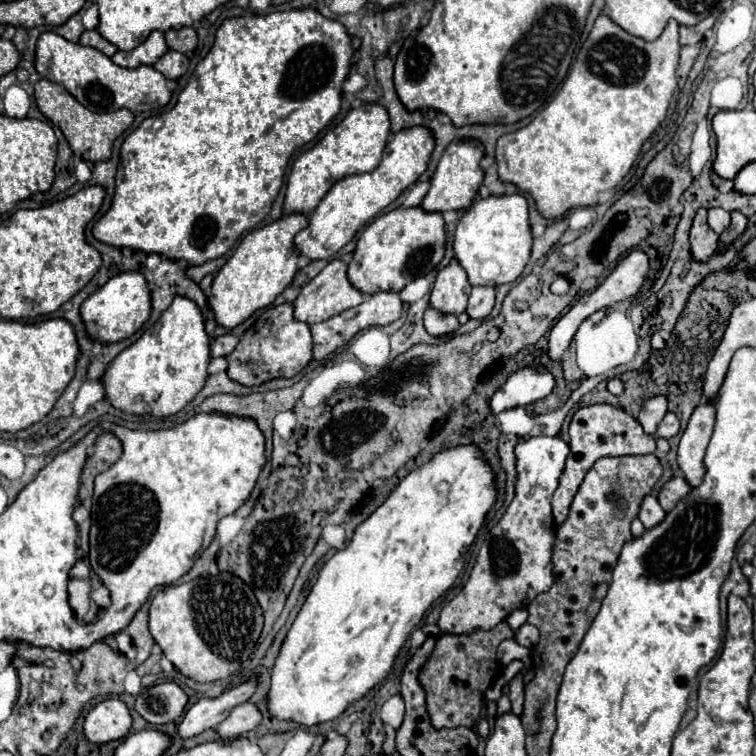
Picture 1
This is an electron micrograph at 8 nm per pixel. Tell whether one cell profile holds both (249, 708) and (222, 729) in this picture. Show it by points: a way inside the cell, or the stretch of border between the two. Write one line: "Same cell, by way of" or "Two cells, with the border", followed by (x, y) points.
Same cell, by way of (234, 719)

